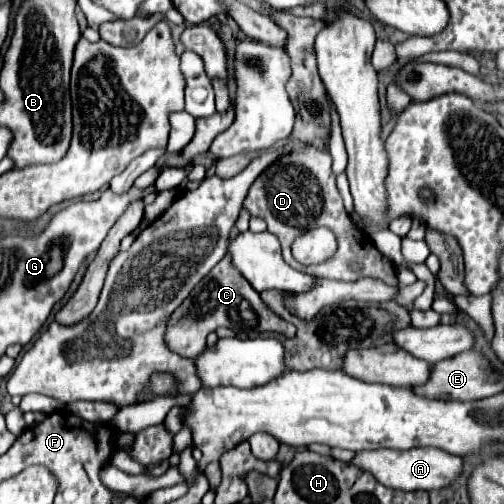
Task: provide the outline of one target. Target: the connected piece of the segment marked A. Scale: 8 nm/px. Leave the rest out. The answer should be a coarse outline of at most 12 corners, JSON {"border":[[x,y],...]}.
{"border":[[439,448],[355,452],[351,464],[395,490],[453,484],[461,458]]}

